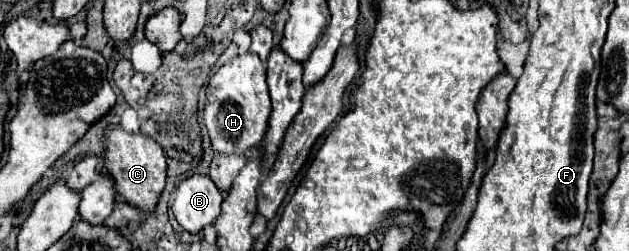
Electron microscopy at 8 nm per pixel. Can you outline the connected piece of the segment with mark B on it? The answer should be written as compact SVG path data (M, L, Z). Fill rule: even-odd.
M191 175L177 187L171 209L185 231L199 233L219 217L221 203L223 193L207 175Z

